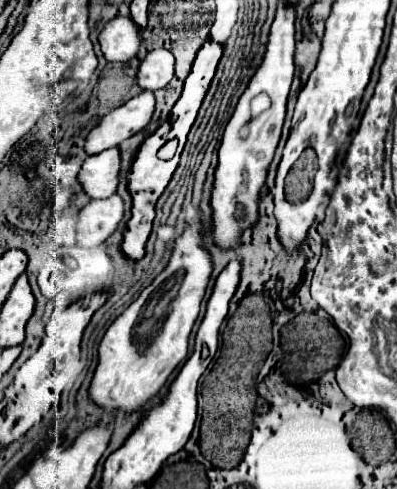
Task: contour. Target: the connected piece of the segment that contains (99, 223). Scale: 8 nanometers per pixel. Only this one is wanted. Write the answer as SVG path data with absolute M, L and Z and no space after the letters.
M112 195L108 199L90 201L78 213L78 245L80 247L98 247L102 245L116 229L124 217L124 199Z

